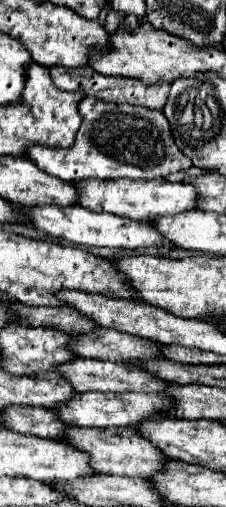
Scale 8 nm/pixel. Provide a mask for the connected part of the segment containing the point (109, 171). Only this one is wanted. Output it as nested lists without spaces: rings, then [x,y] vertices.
[[[85,97],[79,103],[79,113],[83,115],[83,123],[71,149],[47,149],[39,145],[29,149],[27,157],[45,173],[63,181],[119,177],[159,179],[191,167],[191,159],[177,149],[163,111],[143,109],[127,103],[105,103],[95,97]]]

